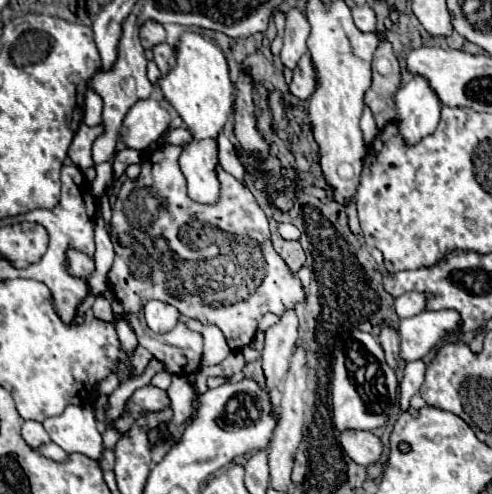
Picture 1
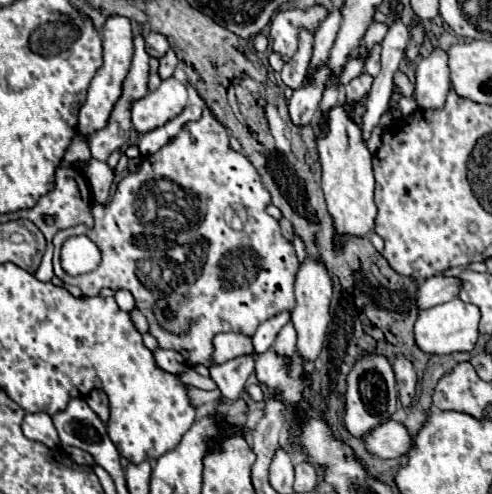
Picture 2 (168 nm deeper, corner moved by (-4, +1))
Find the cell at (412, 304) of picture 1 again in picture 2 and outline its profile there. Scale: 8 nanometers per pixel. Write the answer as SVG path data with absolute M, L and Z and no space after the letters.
M431 276L427 278L421 286L419 286L419 294L417 294L417 306L419 308L431 308L443 302L453 300L459 294L459 278L455 276Z

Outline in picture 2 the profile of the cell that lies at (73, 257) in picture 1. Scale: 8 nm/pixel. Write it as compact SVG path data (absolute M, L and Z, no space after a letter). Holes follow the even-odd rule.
M203 116L201 120L183 124L179 134L159 152L143 156L141 168L121 178L113 198L107 204L95 202L91 206L95 220L91 230L77 224L55 234L53 272L63 284L77 286L85 296L97 296L103 288L129 290L137 308L149 320L151 334L157 338L161 348L181 352L189 366L211 366L215 334L241 332L245 336L253 336L261 322L283 310L295 308L293 282L299 260L293 244L283 238L279 222L265 212L269 202L271 196L253 164L241 152L235 152L229 146L229 130L215 116ZM237 208L243 208L245 214L239 214ZM77 234L89 236L101 248L103 262L89 274L69 276L59 264L59 252L61 244L69 236ZM165 310L173 312L173 318L167 318Z

